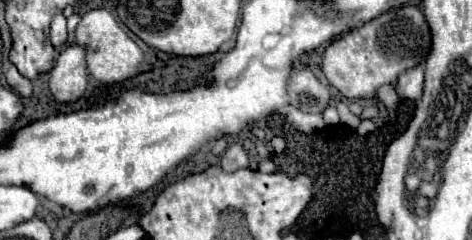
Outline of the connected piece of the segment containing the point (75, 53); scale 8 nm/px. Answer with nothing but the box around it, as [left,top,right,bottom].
[49,45,87,101]

